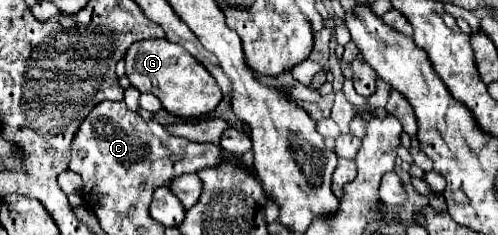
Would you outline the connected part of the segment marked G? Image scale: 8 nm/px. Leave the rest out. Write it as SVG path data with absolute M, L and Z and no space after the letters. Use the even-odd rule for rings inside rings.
M140 40L134 42L126 54L126 78L130 86L138 92L150 92L160 98L162 106L180 118L198 118L202 114L210 114L222 100L222 92L214 82L212 74L182 46L172 44L168 40Z

